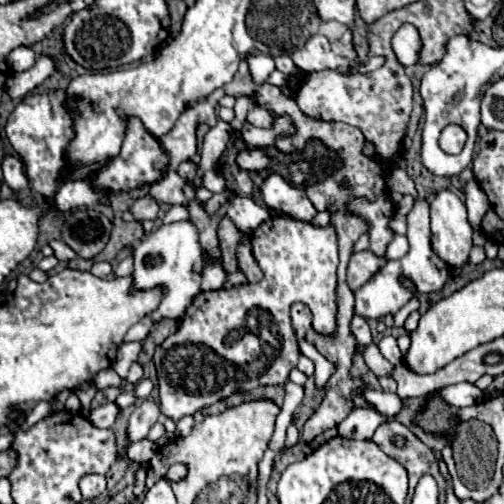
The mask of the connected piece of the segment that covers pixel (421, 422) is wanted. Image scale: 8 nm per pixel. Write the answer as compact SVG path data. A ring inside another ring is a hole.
M434 393L432 397L426 399L422 409L416 413L414 425L422 427L426 433L444 435L450 441L456 469L458 469L458 477L468 489L484 489L490 483L490 479L494 475L496 455L498 455L498 449L496 449L498 443L496 443L492 427L484 427L484 423L476 421L476 419L470 419L470 421L456 419L456 409L452 405L448 405L440 397L440 393Z

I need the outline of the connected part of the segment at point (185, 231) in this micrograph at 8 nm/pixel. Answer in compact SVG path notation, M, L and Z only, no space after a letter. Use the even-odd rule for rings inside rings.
M176 221L168 225L160 225L150 235L146 235L140 245L134 247L134 289L150 289L156 285L164 287L164 299L160 307L146 315L140 323L136 323L124 337L124 341L144 341L152 329L152 323L160 319L182 319L184 311L192 303L192 299L202 291L200 271L202 271L202 247L196 225L186 221Z

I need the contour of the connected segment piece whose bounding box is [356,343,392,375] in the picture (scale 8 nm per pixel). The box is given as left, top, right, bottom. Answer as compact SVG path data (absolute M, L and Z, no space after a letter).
M370 343L370 345L366 345L366 347L360 347L360 345L358 345L356 351L362 353L364 363L374 371L374 375L384 375L384 373L390 373L390 371L392 371L390 363L380 355L376 343Z

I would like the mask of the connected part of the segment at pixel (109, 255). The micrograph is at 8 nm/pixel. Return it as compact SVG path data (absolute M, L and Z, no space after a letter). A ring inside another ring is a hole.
M114 219L114 231L112 231L112 235L110 235L108 245L104 247L104 251L102 251L96 259L90 261L90 265L92 265L94 261L108 261L108 263L112 263L112 261L116 259L116 255L118 255L124 247L134 245L136 241L140 241L142 235L144 235L144 229L142 229L140 223L124 223L122 219Z

